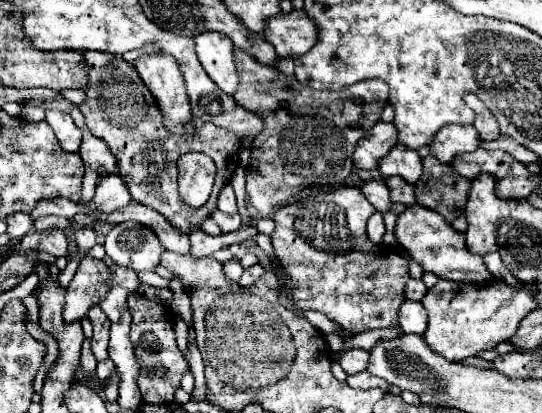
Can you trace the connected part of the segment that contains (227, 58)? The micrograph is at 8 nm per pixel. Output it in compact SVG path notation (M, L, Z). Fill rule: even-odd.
M202 33L194 37L198 59L208 77L226 93L234 95L238 89L238 71L234 63L232 41L220 33Z

